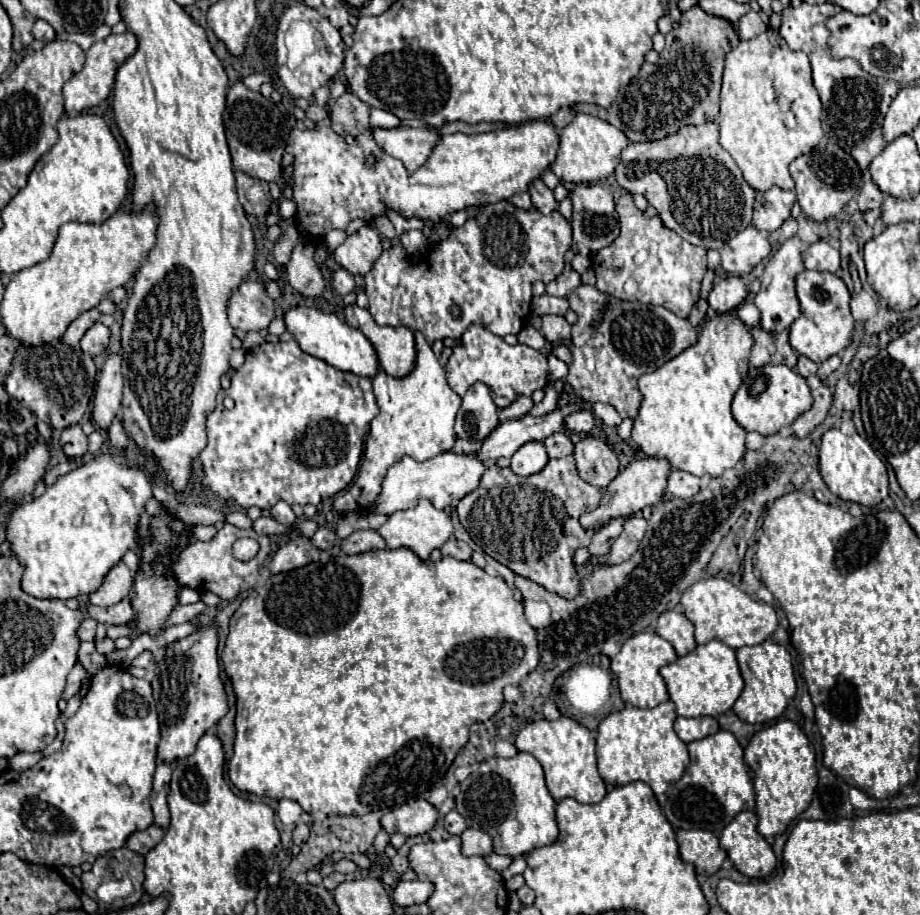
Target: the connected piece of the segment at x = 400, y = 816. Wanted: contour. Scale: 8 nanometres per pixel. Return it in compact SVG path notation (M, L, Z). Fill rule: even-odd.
M413 797L400 806L390 809L382 817L382 827L388 833L402 833L406 837L424 835L436 825L438 811L432 803L422 797Z

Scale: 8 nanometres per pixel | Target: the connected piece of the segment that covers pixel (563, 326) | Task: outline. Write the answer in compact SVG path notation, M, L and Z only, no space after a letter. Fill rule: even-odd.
M544 315L542 317L542 335L550 343L568 343L570 341L570 325L560 315Z

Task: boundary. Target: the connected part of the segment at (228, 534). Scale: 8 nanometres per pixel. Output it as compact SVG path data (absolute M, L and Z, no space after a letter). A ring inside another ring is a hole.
M224 523L224 527L216 533L216 537L208 543L204 541L194 541L190 543L188 547L184 547L176 557L174 561L170 561L170 571L172 575L178 579L178 583L182 587L192 587L196 589L198 593L204 593L204 591L212 591L216 595L220 595L222 599L234 599L242 589L252 589L256 585L256 579L258 579L258 569L260 565L266 561L266 557L270 555L270 547L272 547L272 541L268 535L258 535L254 529L238 529L230 523ZM240 537L252 537L260 543L260 551L254 559L250 561L236 561L232 559L232 553L230 553L230 547L236 539Z

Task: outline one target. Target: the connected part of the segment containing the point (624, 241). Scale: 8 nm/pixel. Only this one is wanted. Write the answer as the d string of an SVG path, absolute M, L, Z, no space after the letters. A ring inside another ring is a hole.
M624 193L616 201L616 213L620 217L620 235L592 257L596 289L624 301L662 305L678 317L688 317L700 299L700 283L706 273L706 249L690 245L666 229L660 217L646 219L634 207L630 193Z

